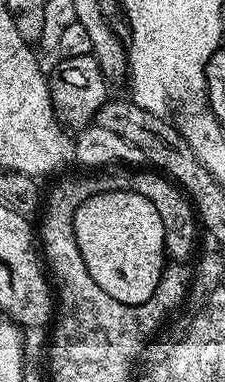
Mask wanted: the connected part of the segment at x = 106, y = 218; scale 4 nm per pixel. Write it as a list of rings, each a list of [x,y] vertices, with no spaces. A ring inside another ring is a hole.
[[[107,195],[86,203],[86,207],[78,211],[76,245],[80,245],[80,251],[84,253],[84,263],[90,264],[98,283],[106,291],[110,291],[110,294],[118,296],[118,299],[127,299],[127,302],[138,302],[149,295],[158,277],[159,267],[166,267],[168,263],[164,221],[160,219],[154,200],[146,196],[140,199],[137,195]]]

